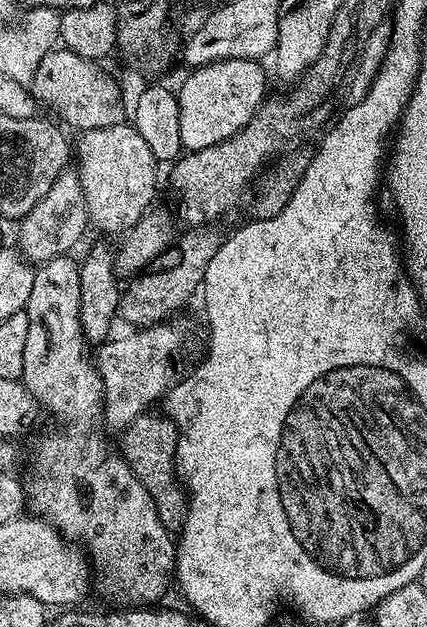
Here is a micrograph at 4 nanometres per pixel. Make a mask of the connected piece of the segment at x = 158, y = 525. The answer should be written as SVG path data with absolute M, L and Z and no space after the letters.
M70 255L65 256L58 256L57 258L53 258L49 262L45 262L44 264L38 265L38 267L35 268L35 277L33 278L33 291L29 294L29 302L26 306L26 313L27 317L29 318L29 335L27 337L27 341L25 342L25 366L23 367L23 375L21 377L21 383L26 386L26 388L29 390L29 394L31 397L35 400L36 405L40 409L44 408L45 411L48 412L49 415L52 416L55 420L63 420L59 424L59 428L55 428L52 430L52 432L47 432L44 434L44 436L39 436L35 440L35 445L31 448L31 477L26 477L25 480L25 500L26 503L29 505L30 511L32 513L38 514L40 517L43 518L49 518L49 523L63 535L68 541L76 542L75 540L80 540L81 543L84 544L85 547L87 547L86 555L90 557L92 561L93 559L96 560L97 563L100 564L99 568L99 576L101 579L103 579L103 588L107 592L111 592L111 596L113 599L116 600L116 605L119 606L155 606L160 603L159 599L162 598L163 595L166 594L167 591L170 590L170 588L173 588L173 585L176 583L175 578L175 545L177 543L176 537L172 535L172 533L169 531L168 525L164 524L162 518L159 516L159 508L157 505L153 502L153 498L149 494L149 490L146 488L146 486L140 482L140 480L137 478L137 474L133 474L133 470L130 468L130 466L127 465L126 460L123 459L122 456L119 455L118 451L113 450L113 444L111 441L111 444L109 441L106 440L105 437L103 437L104 429L101 427L101 421L103 420L103 383L101 382L99 378L99 369L97 367L96 361L94 359L91 360L89 357L87 357L87 348L88 345L85 343L83 339L83 331L81 330L81 324L79 322L79 311L81 310L81 278L79 277L79 270L76 264L76 261L71 261L72 257Z

